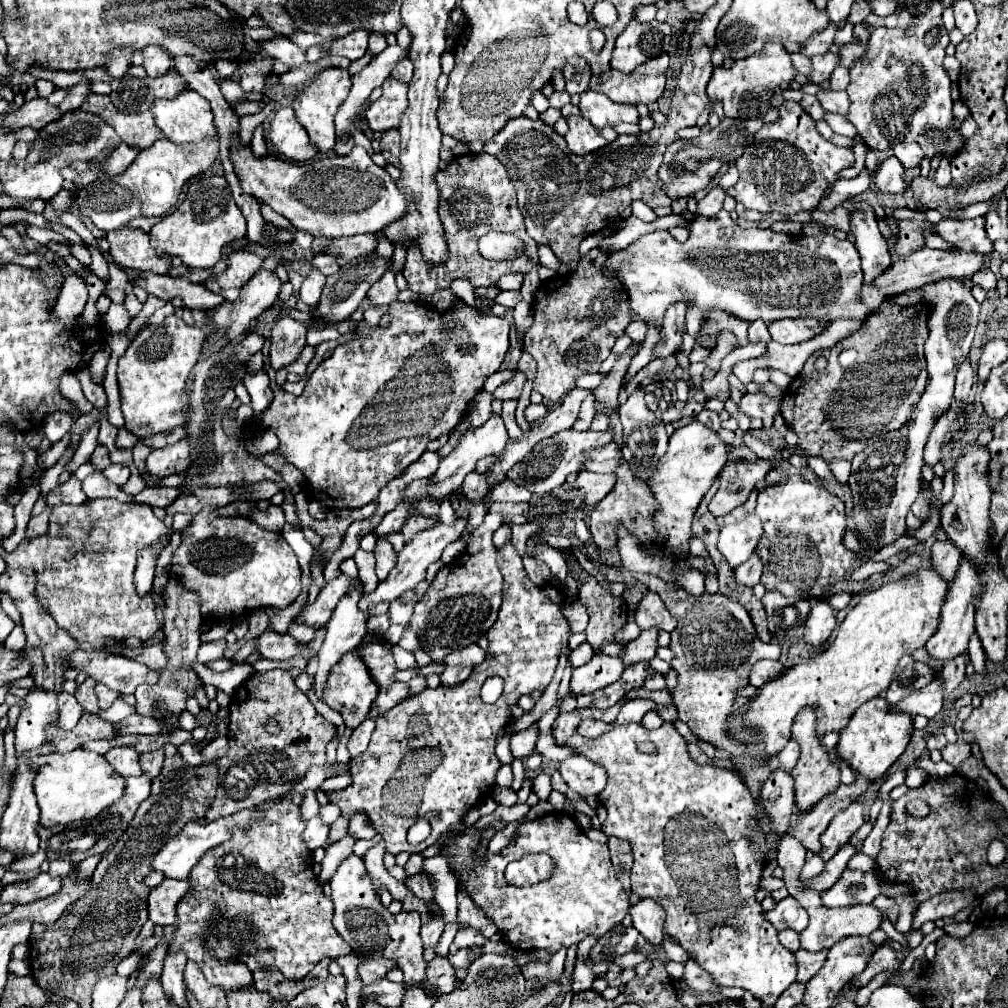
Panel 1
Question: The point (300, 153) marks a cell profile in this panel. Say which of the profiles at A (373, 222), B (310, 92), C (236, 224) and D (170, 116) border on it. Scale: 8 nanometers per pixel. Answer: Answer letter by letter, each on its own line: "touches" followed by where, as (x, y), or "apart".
A: touches (291, 160)
B: touches (304, 128)
C: apart
D: apart

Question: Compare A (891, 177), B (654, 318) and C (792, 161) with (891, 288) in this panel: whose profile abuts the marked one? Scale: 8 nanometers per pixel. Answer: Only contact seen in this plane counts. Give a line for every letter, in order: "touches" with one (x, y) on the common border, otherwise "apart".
A: apart
B: touches (860, 300)
C: apart

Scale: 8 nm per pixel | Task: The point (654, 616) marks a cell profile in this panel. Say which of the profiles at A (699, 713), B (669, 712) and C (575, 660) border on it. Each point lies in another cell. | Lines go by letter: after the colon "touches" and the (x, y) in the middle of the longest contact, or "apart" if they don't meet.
A: touches (666, 608)
B: apart
C: apart

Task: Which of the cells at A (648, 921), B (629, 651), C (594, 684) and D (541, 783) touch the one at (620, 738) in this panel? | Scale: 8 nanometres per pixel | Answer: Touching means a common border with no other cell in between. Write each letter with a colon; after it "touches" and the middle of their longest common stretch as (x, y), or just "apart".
A: touches (663, 910)
B: apart
C: apart
D: apart

